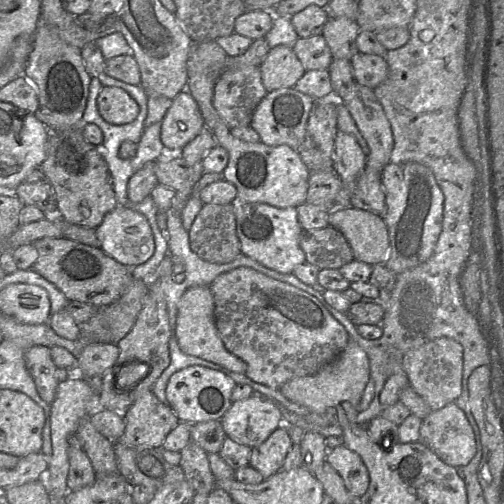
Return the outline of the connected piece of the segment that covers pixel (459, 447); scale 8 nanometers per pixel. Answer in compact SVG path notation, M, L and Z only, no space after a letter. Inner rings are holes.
M455 402L422 420L419 441L454 468L467 465L476 453L473 429Z

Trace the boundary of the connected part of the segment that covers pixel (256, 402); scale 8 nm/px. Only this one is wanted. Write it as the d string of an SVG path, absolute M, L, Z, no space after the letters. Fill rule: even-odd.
M253 392L245 400L232 402L220 421L229 438L252 449L282 425L283 416L272 400Z

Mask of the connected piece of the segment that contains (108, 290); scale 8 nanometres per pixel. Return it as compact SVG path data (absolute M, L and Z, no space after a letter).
M64 236L41 238L32 244L38 251L37 261L32 269L55 285L69 301L106 307L120 299L133 281L131 269L117 262L100 247L82 244Z

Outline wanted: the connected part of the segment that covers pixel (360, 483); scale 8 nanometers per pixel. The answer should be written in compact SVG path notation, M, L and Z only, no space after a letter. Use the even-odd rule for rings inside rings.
M341 445L328 450L327 462L341 476L347 490L361 498L369 487L369 473L358 454Z

